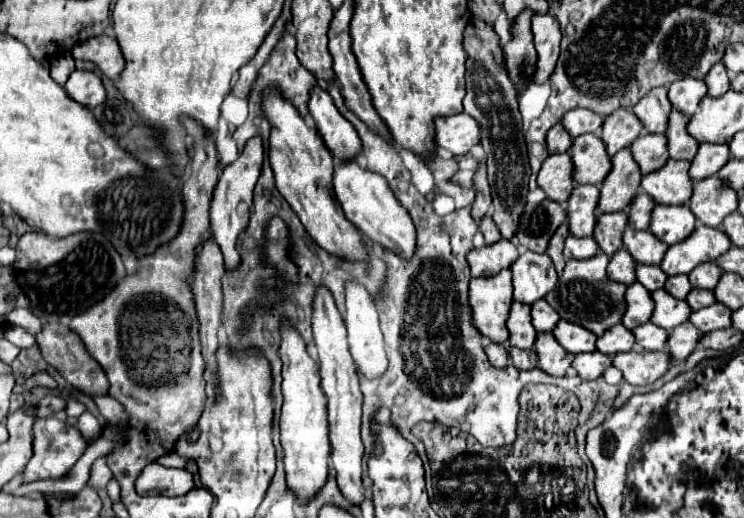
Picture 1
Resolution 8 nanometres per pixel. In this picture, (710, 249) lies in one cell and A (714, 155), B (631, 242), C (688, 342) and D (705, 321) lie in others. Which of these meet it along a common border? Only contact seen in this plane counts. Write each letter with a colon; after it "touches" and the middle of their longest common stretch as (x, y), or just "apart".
A: apart
B: touches (663, 256)
C: apart
D: apart

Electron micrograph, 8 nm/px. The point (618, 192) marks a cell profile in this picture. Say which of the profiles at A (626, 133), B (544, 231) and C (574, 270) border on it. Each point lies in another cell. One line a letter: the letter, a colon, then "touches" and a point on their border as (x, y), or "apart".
A: touches (619, 150)
B: apart
C: apart

